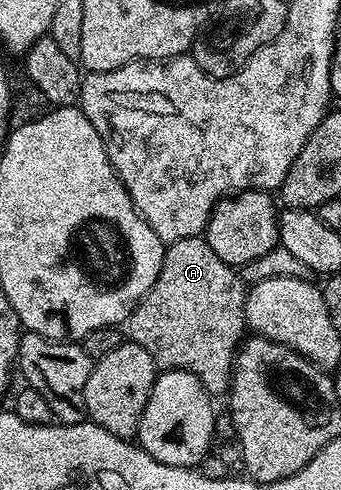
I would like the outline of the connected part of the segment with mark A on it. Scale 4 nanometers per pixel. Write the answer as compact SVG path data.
M203 237L174 241L164 248L162 269L154 285L126 320L127 338L146 349L157 368L194 373L209 395L223 396L232 386L232 365L236 361L236 352L246 338L245 294L246 285L240 280L237 268L226 265L226 261L222 261L222 257L210 249Z

